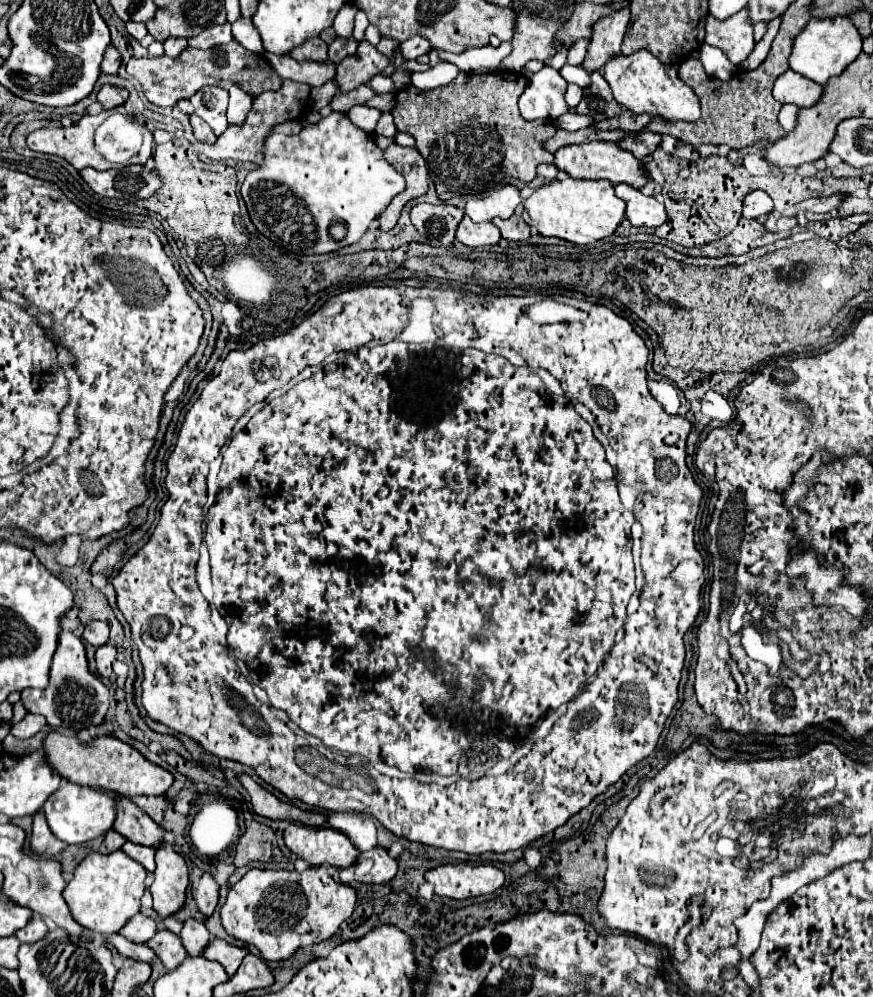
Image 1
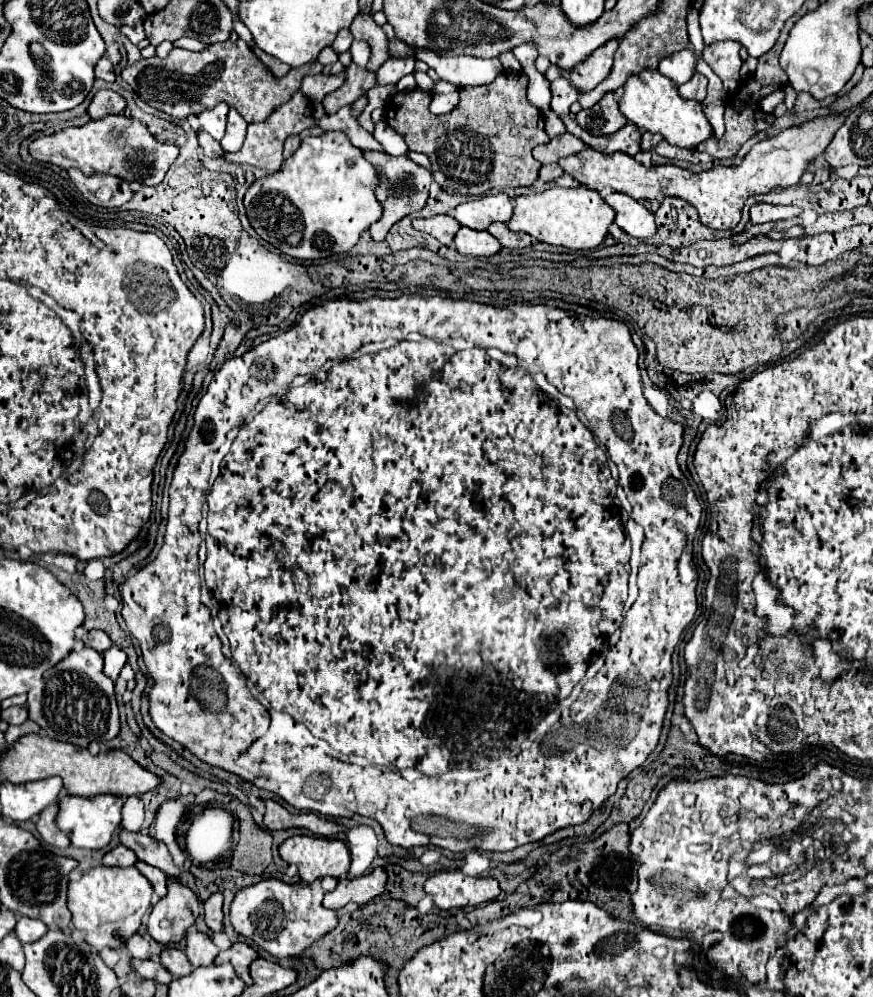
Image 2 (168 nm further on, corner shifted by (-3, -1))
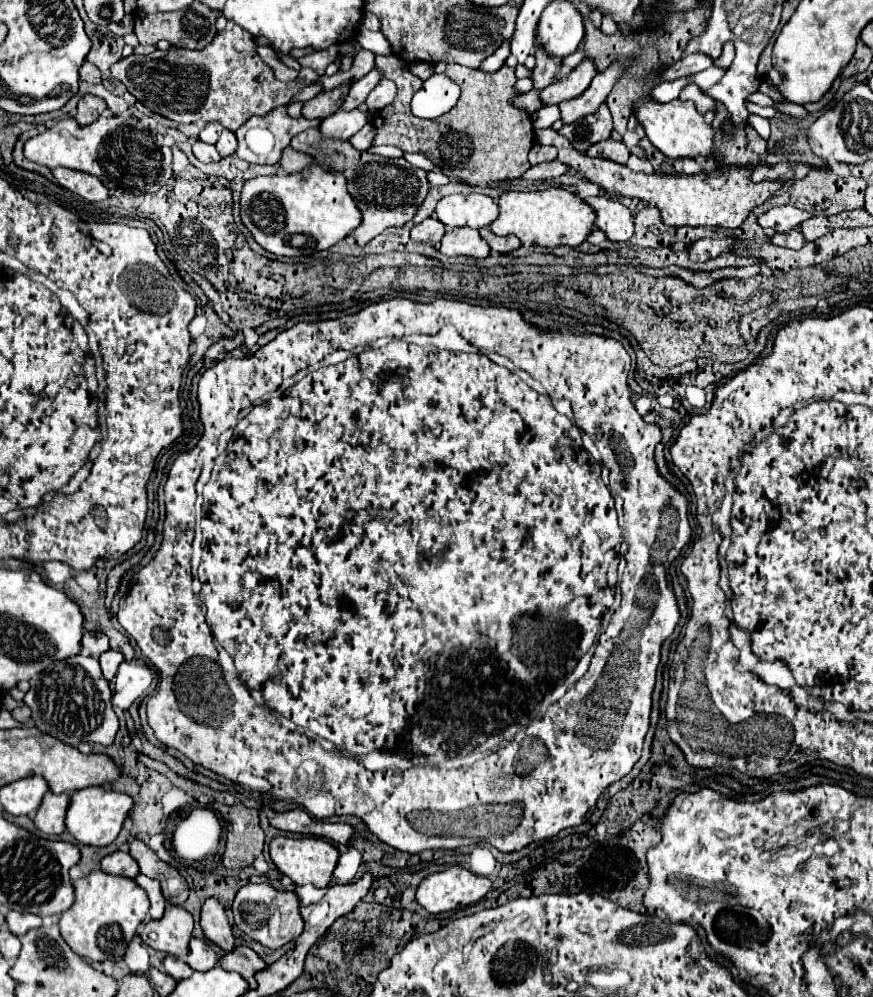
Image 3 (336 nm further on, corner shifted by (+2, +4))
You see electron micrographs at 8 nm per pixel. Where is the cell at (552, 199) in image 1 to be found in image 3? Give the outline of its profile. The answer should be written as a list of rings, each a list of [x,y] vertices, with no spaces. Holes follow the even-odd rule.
[[[562,186],[536,192],[504,192],[498,200],[498,206],[500,216],[490,224],[490,230],[498,236],[514,234],[522,240],[522,244],[580,246],[596,222],[596,212],[592,206]]]

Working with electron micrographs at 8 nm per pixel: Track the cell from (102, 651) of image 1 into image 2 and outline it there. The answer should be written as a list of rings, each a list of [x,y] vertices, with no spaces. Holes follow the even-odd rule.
[[[111,647],[111,649],[107,649],[105,653],[103,653],[103,657],[105,657],[105,675],[109,677],[109,679],[117,679],[119,677],[119,671],[123,669],[123,665],[125,665],[125,661],[127,661],[127,655],[121,651],[121,649],[117,649],[117,647]]]

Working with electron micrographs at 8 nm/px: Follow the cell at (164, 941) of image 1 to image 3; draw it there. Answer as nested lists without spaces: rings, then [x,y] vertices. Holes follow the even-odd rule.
[[[170,954],[164,958],[164,970],[166,970],[166,974],[174,976],[176,980],[188,978],[194,972],[184,960],[180,960],[178,956],[170,956]]]

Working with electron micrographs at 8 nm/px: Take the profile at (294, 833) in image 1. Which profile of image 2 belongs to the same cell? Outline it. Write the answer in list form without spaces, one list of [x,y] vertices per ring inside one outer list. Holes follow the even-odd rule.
[[[295,835],[281,843],[279,857],[285,863],[295,863],[303,883],[315,879],[335,877],[341,879],[349,871],[349,849],[339,839]]]

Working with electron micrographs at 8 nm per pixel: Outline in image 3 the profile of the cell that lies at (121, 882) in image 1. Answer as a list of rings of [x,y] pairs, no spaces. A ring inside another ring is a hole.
[[[92,870],[88,876],[74,880],[76,900],[60,918],[60,932],[70,944],[70,948],[88,960],[104,962],[108,958],[122,958],[124,948],[134,938],[138,924],[144,920],[148,910],[146,892],[132,878],[106,874],[102,870]]]

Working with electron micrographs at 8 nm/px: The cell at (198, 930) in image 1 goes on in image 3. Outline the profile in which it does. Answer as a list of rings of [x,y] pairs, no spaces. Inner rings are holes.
[[[192,938],[190,940],[190,952],[186,956],[186,962],[194,968],[194,970],[210,970],[216,966],[218,962],[218,954],[214,952],[214,948],[204,942],[204,940],[198,940],[198,938]]]

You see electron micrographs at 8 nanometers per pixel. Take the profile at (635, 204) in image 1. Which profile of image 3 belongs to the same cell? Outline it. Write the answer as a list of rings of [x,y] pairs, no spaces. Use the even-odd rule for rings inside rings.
[[[592,196],[586,198],[586,202],[596,212],[596,226],[606,232],[608,240],[614,242],[626,242],[634,234],[634,216],[630,208],[626,208],[622,202],[606,198],[606,196]]]

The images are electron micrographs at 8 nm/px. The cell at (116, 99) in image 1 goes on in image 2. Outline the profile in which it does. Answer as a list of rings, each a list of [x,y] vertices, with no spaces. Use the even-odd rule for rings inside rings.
[[[97,91],[87,113],[91,119],[103,119],[107,115],[117,115],[125,109],[125,99],[115,91]]]

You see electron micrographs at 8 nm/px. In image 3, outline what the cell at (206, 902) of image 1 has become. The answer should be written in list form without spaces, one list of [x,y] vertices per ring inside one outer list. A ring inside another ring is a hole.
[[[208,898],[202,904],[202,918],[200,918],[202,930],[206,938],[214,944],[218,944],[222,950],[232,950],[234,948],[234,936],[230,930],[230,924],[224,914],[224,906],[220,904],[218,898]]]

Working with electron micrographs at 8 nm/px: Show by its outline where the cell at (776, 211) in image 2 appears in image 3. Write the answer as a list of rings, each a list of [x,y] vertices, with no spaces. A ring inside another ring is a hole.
[[[774,206],[758,216],[758,224],[762,228],[772,228],[774,232],[786,232],[810,216],[812,216],[810,212],[798,210],[794,206]]]

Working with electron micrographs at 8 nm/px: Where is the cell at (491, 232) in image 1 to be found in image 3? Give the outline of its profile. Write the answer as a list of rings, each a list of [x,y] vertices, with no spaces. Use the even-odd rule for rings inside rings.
[[[454,228],[446,230],[440,252],[446,256],[474,256],[474,258],[486,258],[490,254],[490,246],[486,246],[486,240],[480,236],[474,228]]]

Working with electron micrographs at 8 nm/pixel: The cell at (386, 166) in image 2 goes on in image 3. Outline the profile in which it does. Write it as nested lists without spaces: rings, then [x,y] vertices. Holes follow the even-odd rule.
[[[310,128],[306,132],[300,132],[292,138],[290,146],[298,152],[308,152],[318,156],[320,160],[328,160],[326,168],[334,168],[346,174],[348,190],[352,198],[356,200],[356,206],[362,212],[362,224],[354,230],[356,242],[364,246],[374,236],[378,236],[382,230],[390,226],[404,226],[416,210],[420,208],[422,200],[428,194],[428,180],[426,172],[422,168],[412,166],[404,158],[384,158],[384,156],[372,156],[368,152],[360,152],[352,146],[350,140],[340,138],[324,138],[318,128]]]

